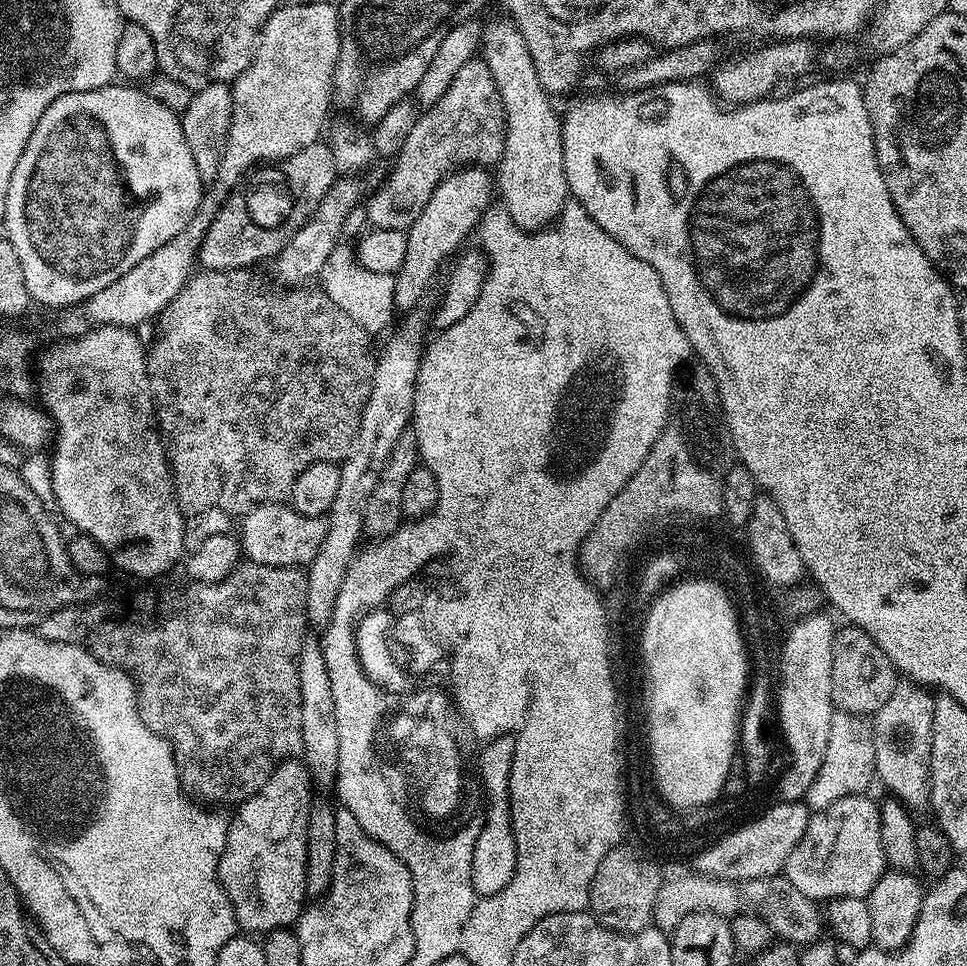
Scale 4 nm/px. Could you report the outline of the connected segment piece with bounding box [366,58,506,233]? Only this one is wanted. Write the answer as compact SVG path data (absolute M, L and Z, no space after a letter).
M473 58L459 68L458 74L447 87L446 94L421 111L418 122L414 122L414 130L410 130L402 150L394 157L393 164L396 165L393 166L392 173L388 177L385 175L380 187L367 197L369 200L368 204L366 200L366 211L369 225L372 228L407 233L409 226L418 218L418 214L422 214L426 202L430 202L430 194L434 194L436 187L451 172L465 166L499 165L505 142L506 122L504 121L502 98L498 94L494 78L488 72L487 62L482 58Z

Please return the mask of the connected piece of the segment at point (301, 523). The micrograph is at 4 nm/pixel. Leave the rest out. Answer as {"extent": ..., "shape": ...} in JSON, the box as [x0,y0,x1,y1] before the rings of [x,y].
{"extent":[238,503,328,568],"shape":[[[287,503],[258,504],[243,513],[238,524],[238,539],[243,555],[253,564],[275,568],[304,568],[326,542],[328,521],[323,516],[307,516]]]}

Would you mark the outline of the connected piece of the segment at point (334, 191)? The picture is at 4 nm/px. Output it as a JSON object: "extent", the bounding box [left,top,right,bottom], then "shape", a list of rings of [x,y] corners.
{"extent":[274,175,365,286],"shape":[[[341,175],[333,184],[332,189],[322,198],[320,205],[314,210],[314,214],[302,227],[282,246],[282,250],[274,257],[276,264],[276,276],[281,285],[284,286],[304,286],[315,281],[319,277],[320,271],[334,253],[336,245],[341,243],[342,229],[346,218],[352,209],[361,203],[365,195],[364,188],[360,185],[360,180],[356,176]]]}

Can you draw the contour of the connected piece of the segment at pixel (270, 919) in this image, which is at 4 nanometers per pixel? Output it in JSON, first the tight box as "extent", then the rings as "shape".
{"extent":[218,758,314,934],"shape":[[[296,758],[283,760],[274,770],[274,774],[270,774],[267,782],[250,799],[245,800],[243,804],[235,809],[236,817],[233,815],[229,819],[226,846],[222,850],[218,875],[220,884],[224,887],[224,893],[227,894],[228,901],[232,904],[232,909],[236,911],[236,923],[245,933],[257,934],[256,932],[260,932],[259,934],[267,934],[279,928],[292,928],[296,921],[300,919],[300,914],[306,907],[306,897],[308,896],[308,891],[306,890],[306,822],[308,821],[313,799],[314,785],[308,773],[307,766]]]}

